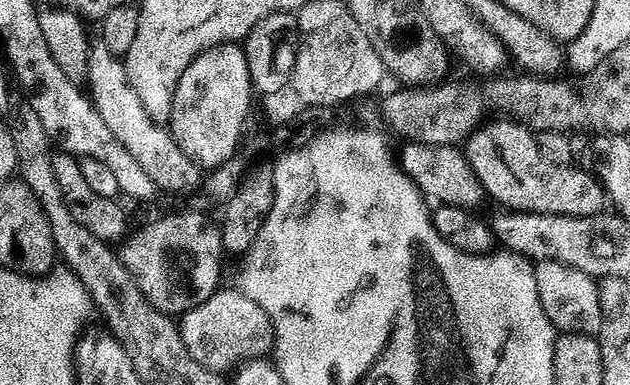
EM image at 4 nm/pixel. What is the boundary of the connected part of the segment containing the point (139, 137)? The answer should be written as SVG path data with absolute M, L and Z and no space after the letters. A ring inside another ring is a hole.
M105 51L91 52L86 83L90 87L90 100L101 121L163 194L192 193L201 186L201 168L180 151L173 134L167 128L151 120L150 113L140 103L140 99L136 98L136 93L131 91L125 64L121 60L111 57Z

